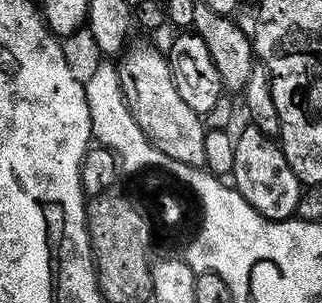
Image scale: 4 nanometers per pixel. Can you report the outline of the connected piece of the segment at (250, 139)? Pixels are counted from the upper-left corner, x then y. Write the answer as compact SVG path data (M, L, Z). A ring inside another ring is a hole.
M250 126L235 139L237 161L233 186L241 193L241 197L245 197L245 201L249 201L249 205L253 205L253 209L257 209L257 213L261 213L261 217L272 219L274 223L294 220L299 213L304 184L299 182L297 173L293 173L282 146L276 140L274 143L272 136L258 126Z

